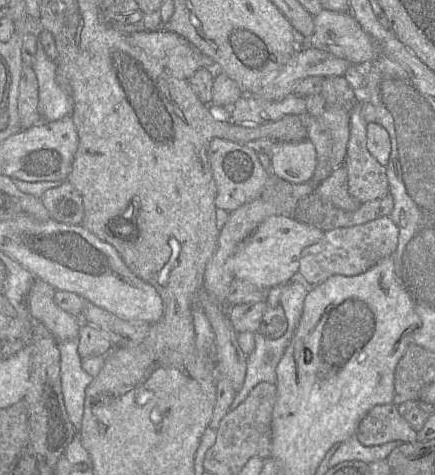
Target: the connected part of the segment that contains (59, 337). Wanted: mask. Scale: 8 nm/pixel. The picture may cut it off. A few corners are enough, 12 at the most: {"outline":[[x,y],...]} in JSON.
{"outline":[[36,278],[26,297],[30,318],[57,342],[79,337],[80,320],[54,302]]}

